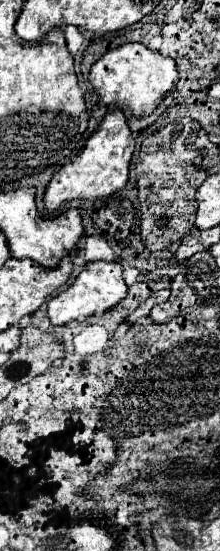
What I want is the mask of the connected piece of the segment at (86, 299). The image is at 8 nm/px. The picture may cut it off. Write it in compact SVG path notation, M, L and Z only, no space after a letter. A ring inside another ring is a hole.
M90 262L74 280L74 284L54 296L48 302L48 318L52 326L62 326L68 324L70 320L78 320L82 316L92 316L98 312L106 312L112 306L116 306L122 298L126 298L126 284L122 280L122 266L118 262Z

